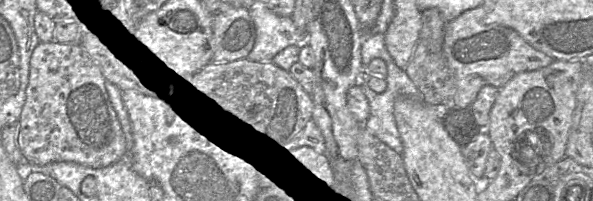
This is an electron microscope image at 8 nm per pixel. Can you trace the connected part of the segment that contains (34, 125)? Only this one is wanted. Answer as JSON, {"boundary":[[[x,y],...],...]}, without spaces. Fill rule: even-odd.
{"boundary":[[[40,42],[34,49],[29,67],[25,103],[18,121],[17,143],[25,158],[26,169],[54,162],[73,162],[91,168],[116,163],[126,152],[126,140],[105,89],[105,78],[99,67],[78,43]]]}

